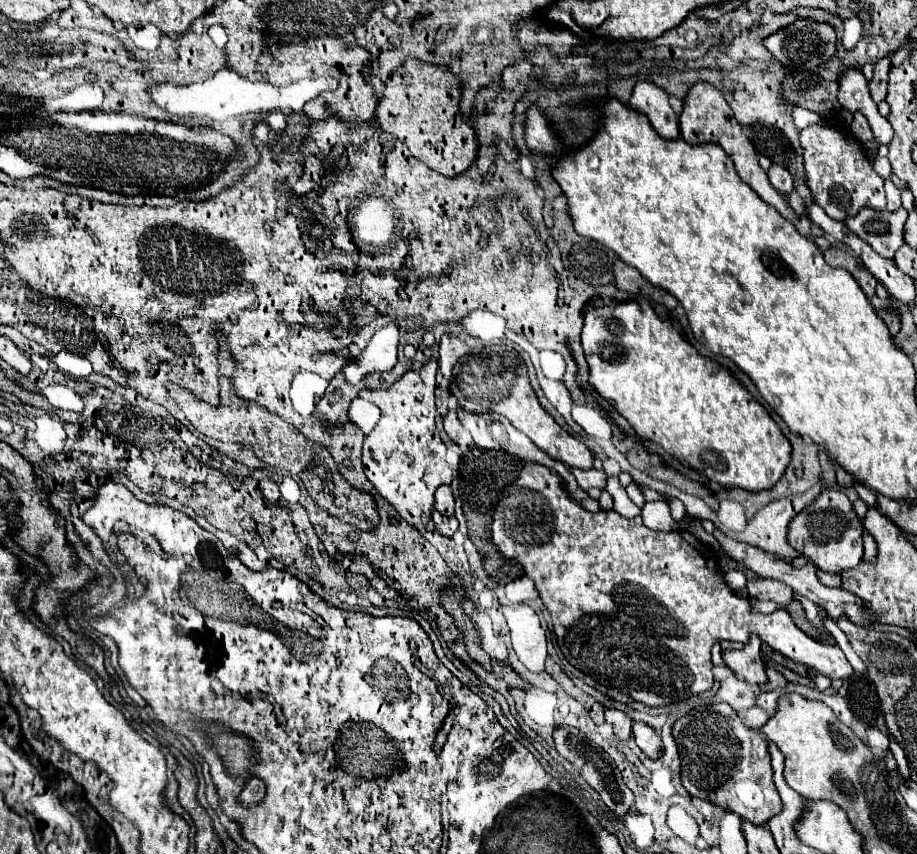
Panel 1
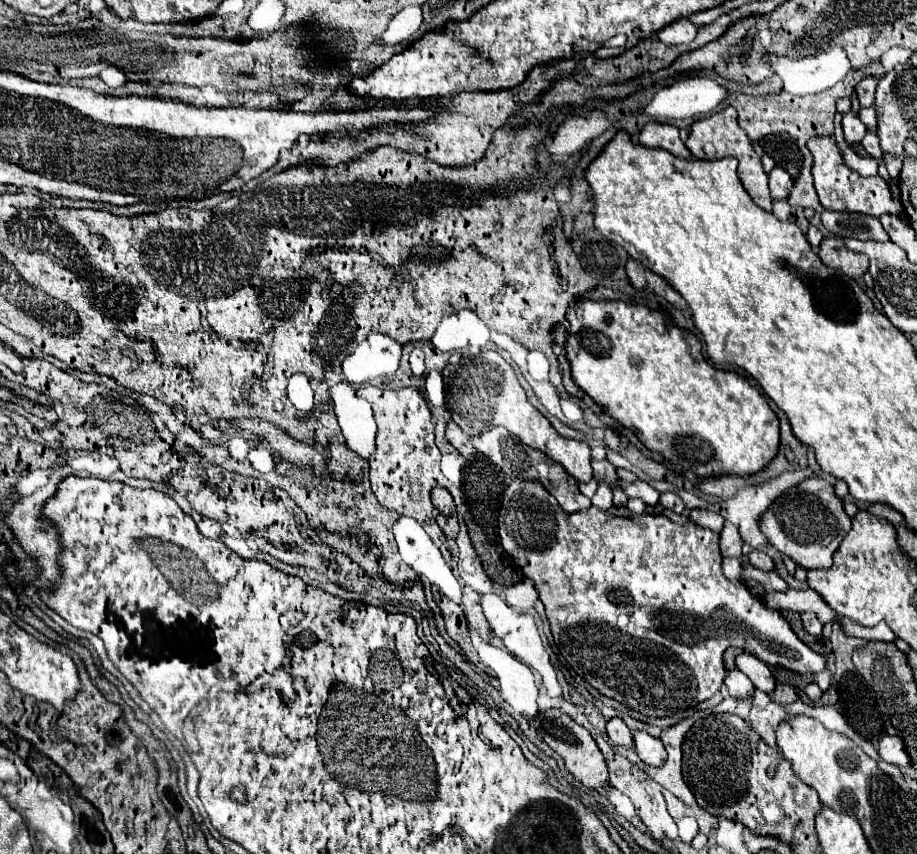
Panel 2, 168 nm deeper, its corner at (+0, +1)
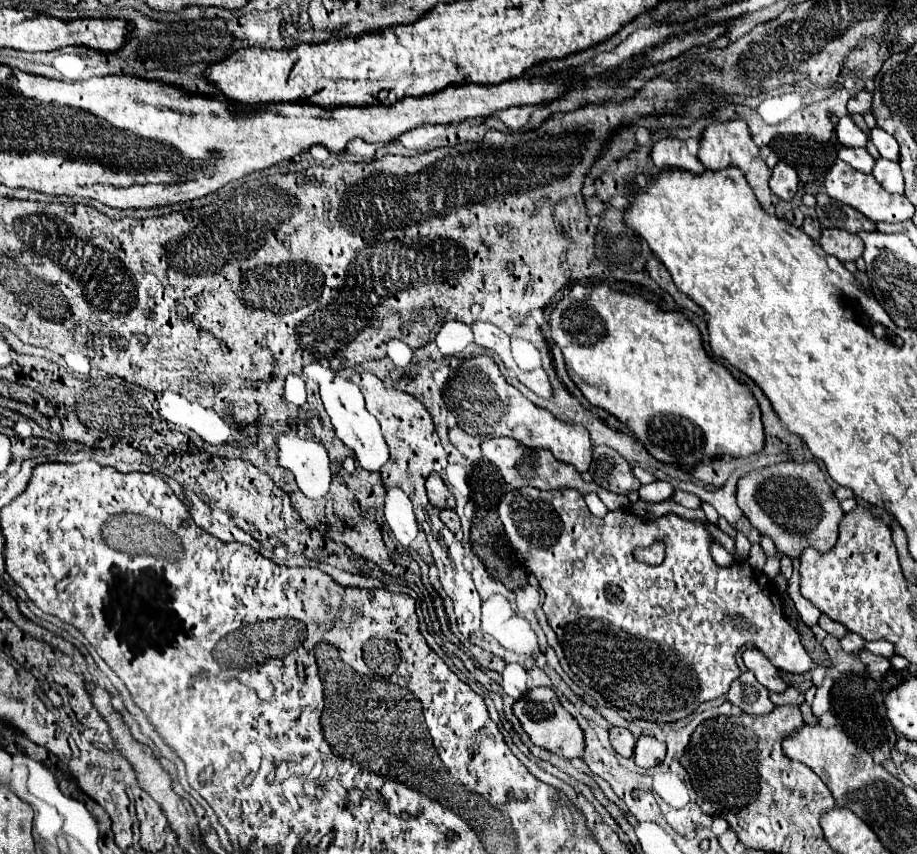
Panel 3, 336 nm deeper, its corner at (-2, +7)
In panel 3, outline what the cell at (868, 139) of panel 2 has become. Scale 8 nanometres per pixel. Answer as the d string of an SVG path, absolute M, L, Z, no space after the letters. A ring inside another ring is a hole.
M849 115L839 119L835 125L835 135L841 145L845 147L865 147L867 145L867 135L853 123Z

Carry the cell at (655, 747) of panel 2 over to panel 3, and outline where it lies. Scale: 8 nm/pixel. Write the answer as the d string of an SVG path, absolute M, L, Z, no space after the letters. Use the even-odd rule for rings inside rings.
M639 737L637 747L633 753L633 761L637 767L649 769L663 761L665 757L665 743L657 741L655 737Z

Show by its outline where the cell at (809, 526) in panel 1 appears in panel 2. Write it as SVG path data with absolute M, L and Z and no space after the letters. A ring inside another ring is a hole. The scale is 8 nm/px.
M811 477L789 489L761 519L761 531L769 543L781 553L789 555L805 569L831 567L833 551L841 545L843 537L851 531L851 517L843 509L843 501L835 495L833 485L825 479Z

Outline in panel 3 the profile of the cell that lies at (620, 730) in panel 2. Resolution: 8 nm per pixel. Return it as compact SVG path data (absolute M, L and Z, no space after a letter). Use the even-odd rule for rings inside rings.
M611 727L611 745L615 749L615 753L619 753L621 757L631 757L633 749L635 749L635 737L621 727Z

